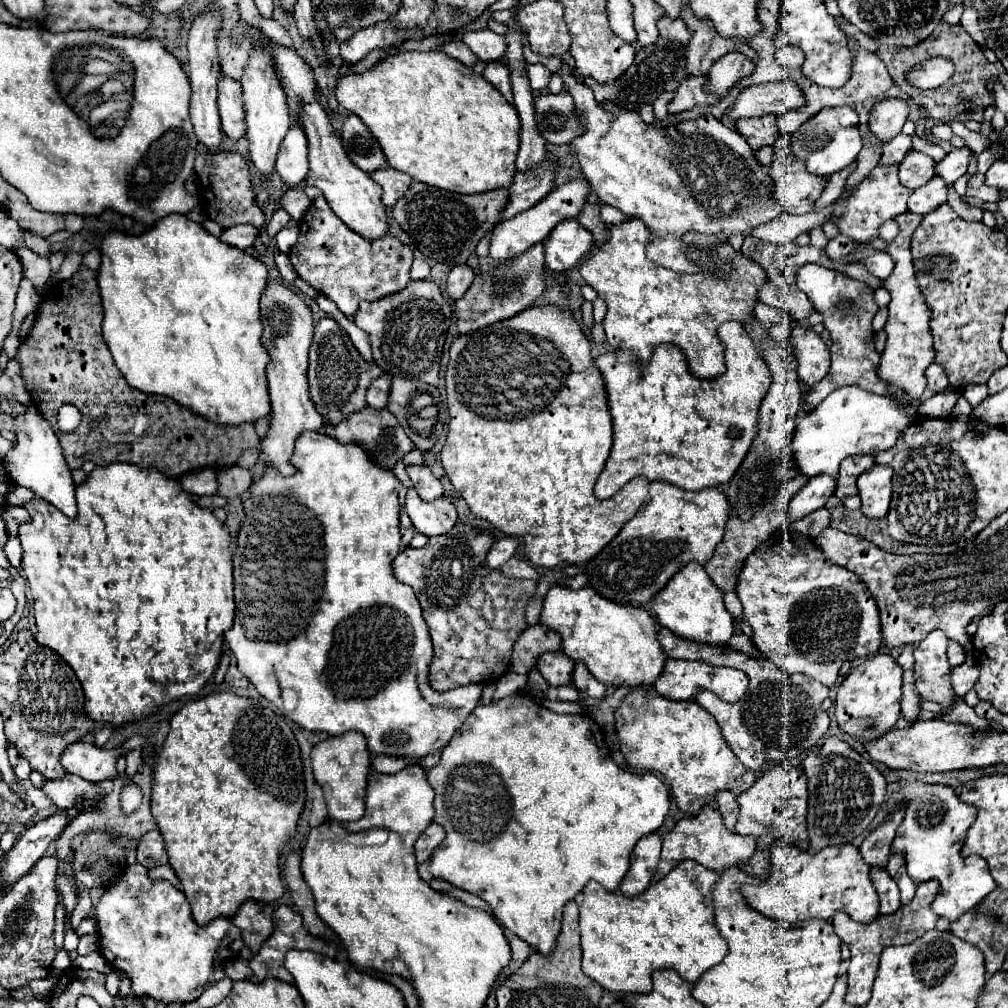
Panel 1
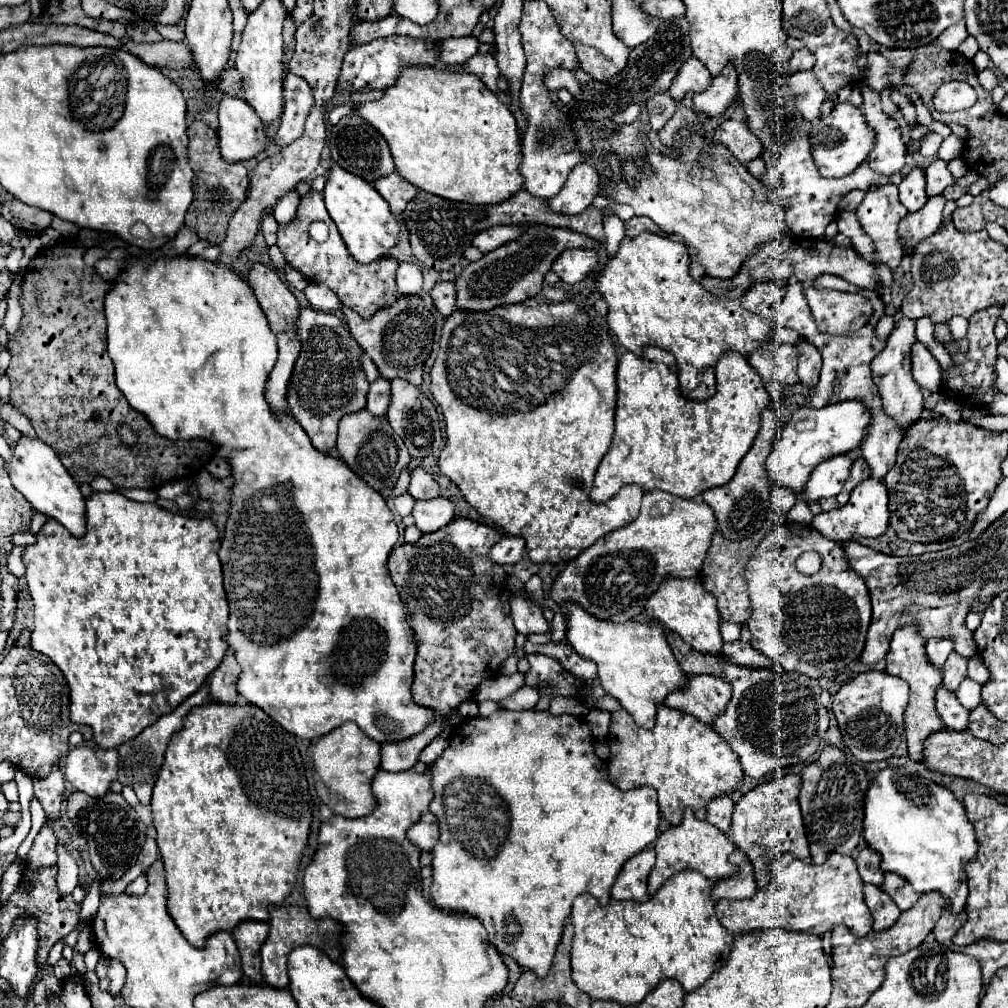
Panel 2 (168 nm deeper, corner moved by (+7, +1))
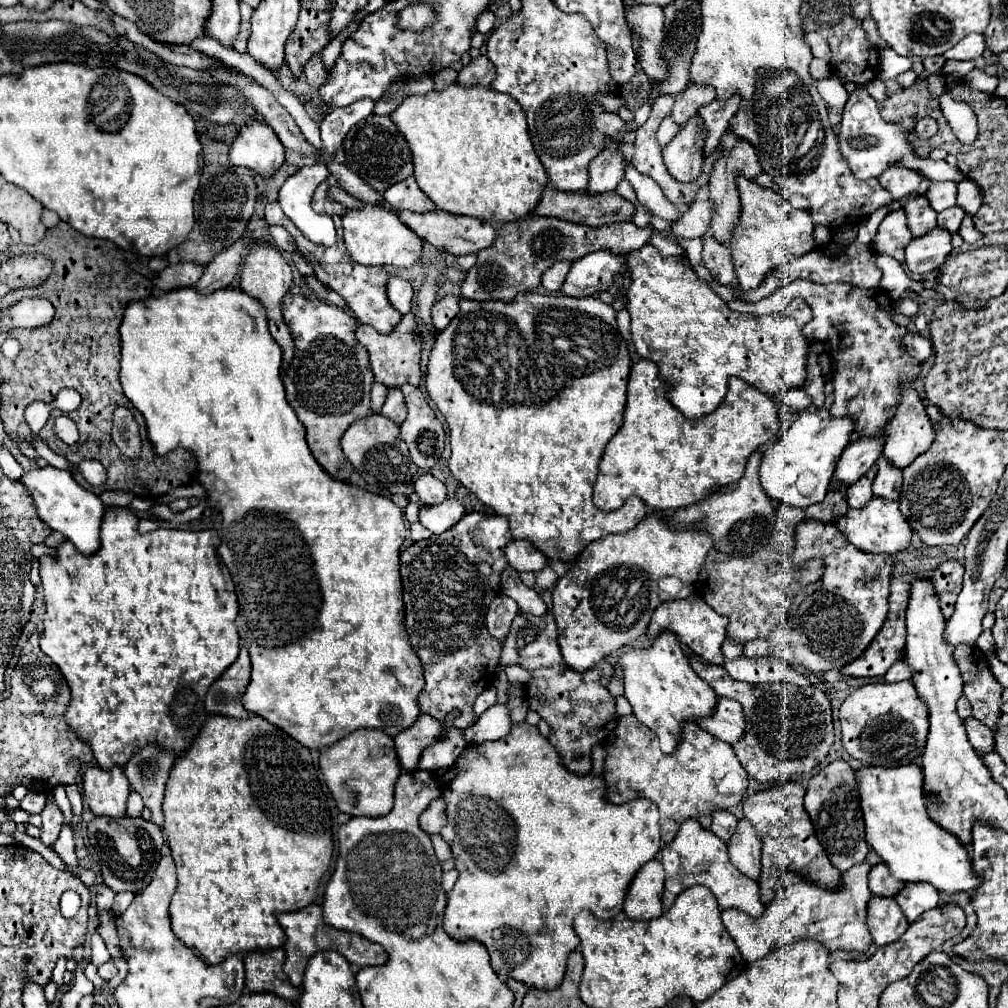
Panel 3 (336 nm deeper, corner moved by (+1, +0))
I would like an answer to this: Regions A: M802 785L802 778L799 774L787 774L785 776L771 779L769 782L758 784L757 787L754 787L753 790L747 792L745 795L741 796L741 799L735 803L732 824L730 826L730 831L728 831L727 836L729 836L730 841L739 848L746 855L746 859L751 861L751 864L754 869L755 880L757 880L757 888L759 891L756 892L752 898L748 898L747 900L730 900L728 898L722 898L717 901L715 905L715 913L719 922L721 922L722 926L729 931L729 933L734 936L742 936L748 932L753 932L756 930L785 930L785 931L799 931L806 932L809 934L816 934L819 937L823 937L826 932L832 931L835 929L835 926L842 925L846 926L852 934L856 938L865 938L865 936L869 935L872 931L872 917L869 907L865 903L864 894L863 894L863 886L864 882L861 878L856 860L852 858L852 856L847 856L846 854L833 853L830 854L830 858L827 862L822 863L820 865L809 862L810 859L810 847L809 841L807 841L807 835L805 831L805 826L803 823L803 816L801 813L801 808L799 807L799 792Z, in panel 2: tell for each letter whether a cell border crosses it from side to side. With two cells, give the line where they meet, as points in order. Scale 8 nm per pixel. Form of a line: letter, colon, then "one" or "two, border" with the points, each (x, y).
A: two, border (808, 861), (790, 852), (781, 853), (769, 865), (768, 883), (759, 891)

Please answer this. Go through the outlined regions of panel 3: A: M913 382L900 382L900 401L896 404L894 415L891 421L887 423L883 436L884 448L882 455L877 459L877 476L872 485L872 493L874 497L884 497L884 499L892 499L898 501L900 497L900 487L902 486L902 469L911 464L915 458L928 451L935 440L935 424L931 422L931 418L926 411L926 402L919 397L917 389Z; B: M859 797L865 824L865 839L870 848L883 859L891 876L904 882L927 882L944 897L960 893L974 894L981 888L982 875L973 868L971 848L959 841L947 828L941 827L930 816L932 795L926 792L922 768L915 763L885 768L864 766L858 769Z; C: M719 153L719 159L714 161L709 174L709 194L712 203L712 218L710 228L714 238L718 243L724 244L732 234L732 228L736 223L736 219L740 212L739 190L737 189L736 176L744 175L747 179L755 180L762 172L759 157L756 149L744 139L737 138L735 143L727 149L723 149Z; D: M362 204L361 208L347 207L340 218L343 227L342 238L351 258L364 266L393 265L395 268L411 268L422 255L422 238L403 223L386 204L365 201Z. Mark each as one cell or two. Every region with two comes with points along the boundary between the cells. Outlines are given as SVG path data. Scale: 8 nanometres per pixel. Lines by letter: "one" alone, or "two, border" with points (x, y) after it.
A: two, border (882, 454), (892, 462), (901, 470)
B: one
C: one
D: one

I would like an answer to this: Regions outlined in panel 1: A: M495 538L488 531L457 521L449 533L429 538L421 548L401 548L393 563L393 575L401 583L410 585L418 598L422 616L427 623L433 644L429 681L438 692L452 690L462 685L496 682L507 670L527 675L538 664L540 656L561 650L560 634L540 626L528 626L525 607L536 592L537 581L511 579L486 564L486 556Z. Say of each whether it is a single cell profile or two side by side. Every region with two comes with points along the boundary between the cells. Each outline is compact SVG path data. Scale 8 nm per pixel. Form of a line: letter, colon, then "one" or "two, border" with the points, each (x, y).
A: two, border (528, 626), (513, 643), (509, 669)

